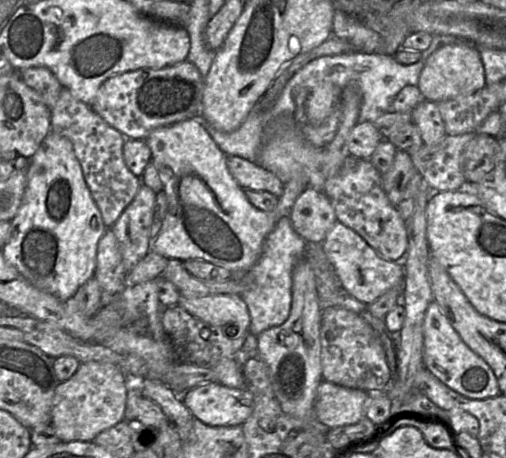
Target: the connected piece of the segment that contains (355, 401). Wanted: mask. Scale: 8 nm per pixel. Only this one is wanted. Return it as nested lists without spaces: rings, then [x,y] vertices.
[[[323,380],[317,388],[314,417],[328,428],[359,422],[366,416],[369,393]]]

